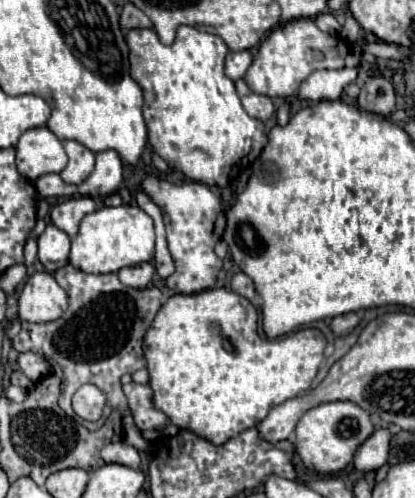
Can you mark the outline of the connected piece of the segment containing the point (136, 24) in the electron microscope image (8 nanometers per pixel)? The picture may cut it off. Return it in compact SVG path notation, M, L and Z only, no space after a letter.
M127 2L127 4L123 6L119 26L121 26L123 32L129 32L129 30L133 30L133 28L151 28L151 20L149 20L137 6L133 6L131 2Z

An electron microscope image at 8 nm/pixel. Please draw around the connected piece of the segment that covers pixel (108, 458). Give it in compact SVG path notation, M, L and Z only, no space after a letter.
M113 442L113 444L107 444L103 450L101 450L101 458L109 464L123 464L123 466L129 466L129 468L139 468L139 462L141 462L141 456L139 456L139 450L135 450L133 446L129 446L127 442Z

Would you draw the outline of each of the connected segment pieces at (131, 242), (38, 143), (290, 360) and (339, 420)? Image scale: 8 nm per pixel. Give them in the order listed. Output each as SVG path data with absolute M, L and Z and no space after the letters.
M117 206L99 208L79 226L79 234L71 242L69 262L87 274L109 274L119 272L125 266L135 266L141 262L153 262L155 258L155 228L149 214L139 206Z
M31 128L17 142L17 170L35 182L43 174L61 172L67 166L67 154L61 140L47 128Z
M213 288L213 290L207 290L207 292L197 292L197 294L175 294L171 296L163 306L161 310L157 312L151 328L147 330L145 334L145 340L143 340L143 350L145 350L145 358L147 358L147 370L151 374L151 380L149 380L149 386L153 388L155 396L153 396L153 402L155 402L155 408L163 410L169 420L183 428L183 430L191 430L195 434L199 434L201 438L207 438L215 444L223 444L227 442L227 438L233 438L235 434L241 434L243 430L249 430L249 428L255 428L267 414L273 406L277 404L283 404L285 400L291 400L303 392L307 392L311 388L311 382L313 378L317 376L317 370L319 370L319 364L323 362L323 350L327 346L327 340L325 340L325 334L317 328L303 328L303 330L297 330L285 338L277 338L277 340L269 340L269 338L261 338L259 332L257 332L257 310L255 306L243 298L241 294L235 294L231 290L225 290L225 288Z
M337 400L307 410L297 422L295 434L295 450L301 456L303 464L319 474L335 474L353 460L355 450L365 442L365 438L373 434L373 424L369 414L361 406L349 400Z

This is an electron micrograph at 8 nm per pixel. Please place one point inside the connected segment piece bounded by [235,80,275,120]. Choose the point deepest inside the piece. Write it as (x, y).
(261, 107)

